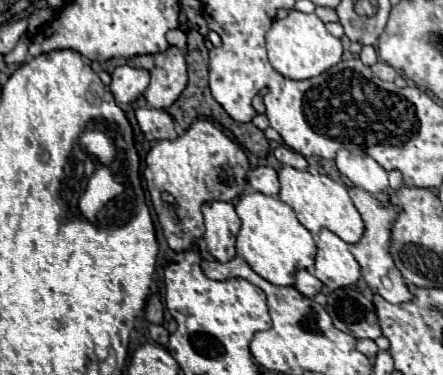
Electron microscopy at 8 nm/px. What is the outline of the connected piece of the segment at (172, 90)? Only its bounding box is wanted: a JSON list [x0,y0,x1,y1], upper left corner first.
[128,47,188,109]

